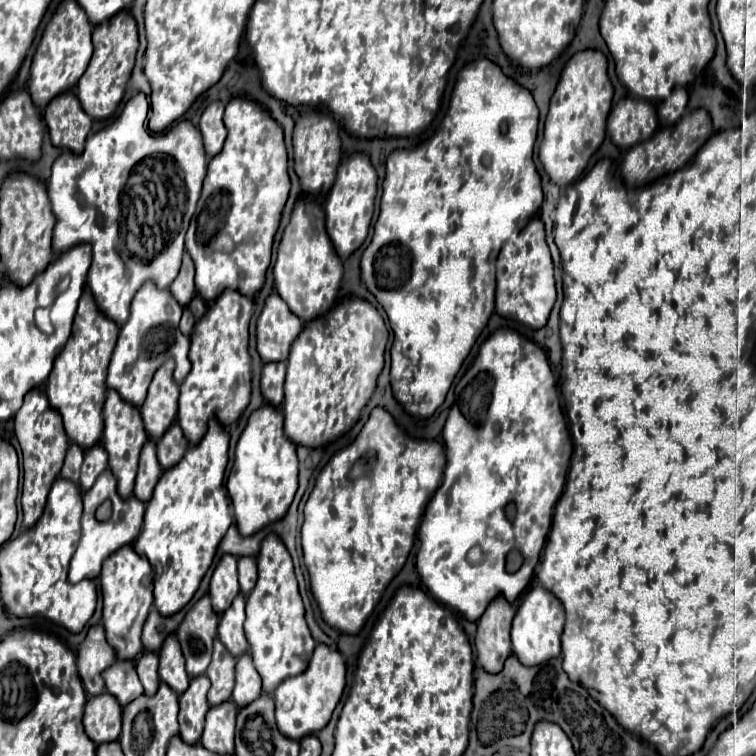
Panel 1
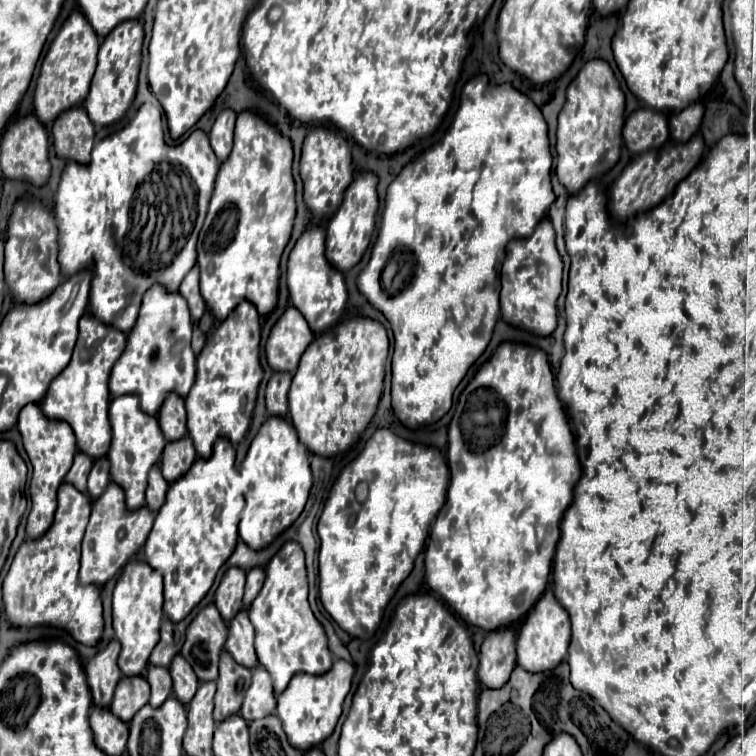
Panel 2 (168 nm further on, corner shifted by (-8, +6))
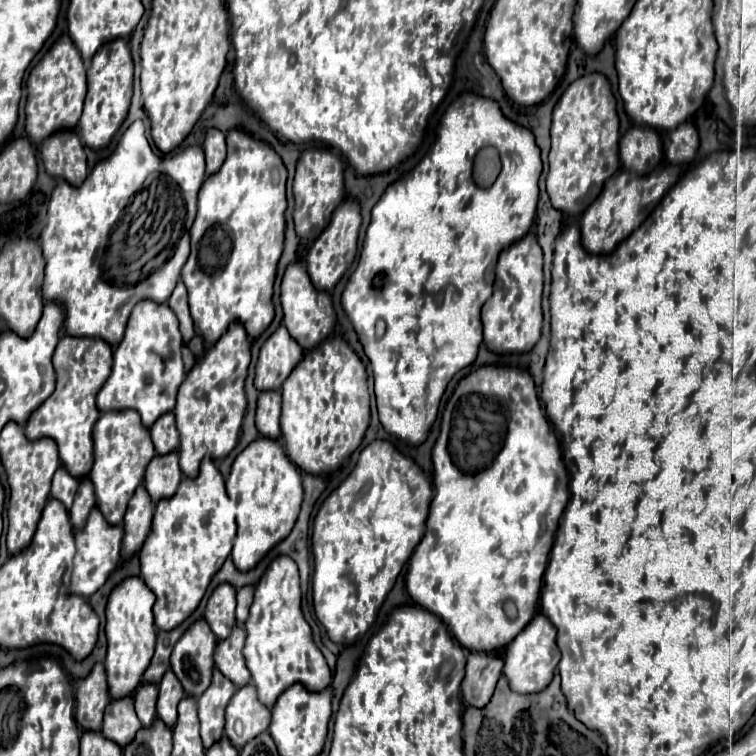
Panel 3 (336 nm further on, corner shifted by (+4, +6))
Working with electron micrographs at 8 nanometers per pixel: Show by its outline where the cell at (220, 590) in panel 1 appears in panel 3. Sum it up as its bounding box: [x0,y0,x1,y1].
[204,584,236,640]

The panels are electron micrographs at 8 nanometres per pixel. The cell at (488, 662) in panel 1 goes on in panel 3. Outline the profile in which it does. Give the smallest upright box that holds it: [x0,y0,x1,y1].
[462,652,504,708]

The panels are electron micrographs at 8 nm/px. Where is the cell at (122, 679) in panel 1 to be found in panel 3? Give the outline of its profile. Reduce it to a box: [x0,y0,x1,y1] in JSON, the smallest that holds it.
[102,696,140,748]

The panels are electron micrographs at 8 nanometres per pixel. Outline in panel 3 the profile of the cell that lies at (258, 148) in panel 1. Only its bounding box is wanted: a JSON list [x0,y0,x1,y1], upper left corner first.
[182,130,286,346]

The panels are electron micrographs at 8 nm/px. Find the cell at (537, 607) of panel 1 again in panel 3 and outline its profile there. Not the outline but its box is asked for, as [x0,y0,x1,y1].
[504,614,560,694]

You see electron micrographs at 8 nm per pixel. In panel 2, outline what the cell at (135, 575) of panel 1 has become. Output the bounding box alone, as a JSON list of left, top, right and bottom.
[112,560,162,676]

